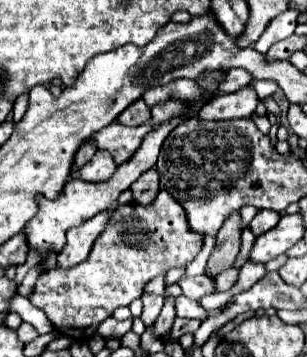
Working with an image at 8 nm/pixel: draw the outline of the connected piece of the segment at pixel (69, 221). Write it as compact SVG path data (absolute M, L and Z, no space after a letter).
M206 70L206 72L202 72L202 76L198 76L196 84L198 84L200 90L206 92L206 94L202 94L202 98L198 98L198 100L188 100L188 102L186 102L186 112L182 112L180 116L172 118L170 122L160 124L160 126L154 128L150 134L146 134L146 138L144 138L144 142L140 144L138 152L134 152L134 156L132 156L130 160L126 160L126 164L118 166L118 170L114 172L112 178L108 178L108 180L104 180L104 182L86 182L86 180L82 180L82 178L74 178L74 180L66 182L66 186L62 188L62 194L60 194L56 200L38 198L38 214L36 214L36 216L26 224L26 228L24 228L24 236L26 236L28 248L38 250L40 260L44 260L50 252L56 252L56 254L58 254L58 252L62 252L62 248L64 248L64 244L66 244L66 232L68 232L72 226L78 226L78 224L86 222L88 218L96 216L98 212L116 208L116 206L118 206L118 196L120 196L120 192L128 190L130 184L132 184L134 180L138 180L140 174L144 174L146 170L154 168L154 164L156 164L156 160L158 160L158 154L160 154L160 148L162 148L162 142L166 140L166 136L168 136L180 122L184 122L186 118L192 118L192 116L200 110L200 106L202 106L204 102L208 102L210 98L214 98L214 96L220 94L220 92L218 92L218 86L220 86L220 82L224 80L224 74L226 74L226 70Z

